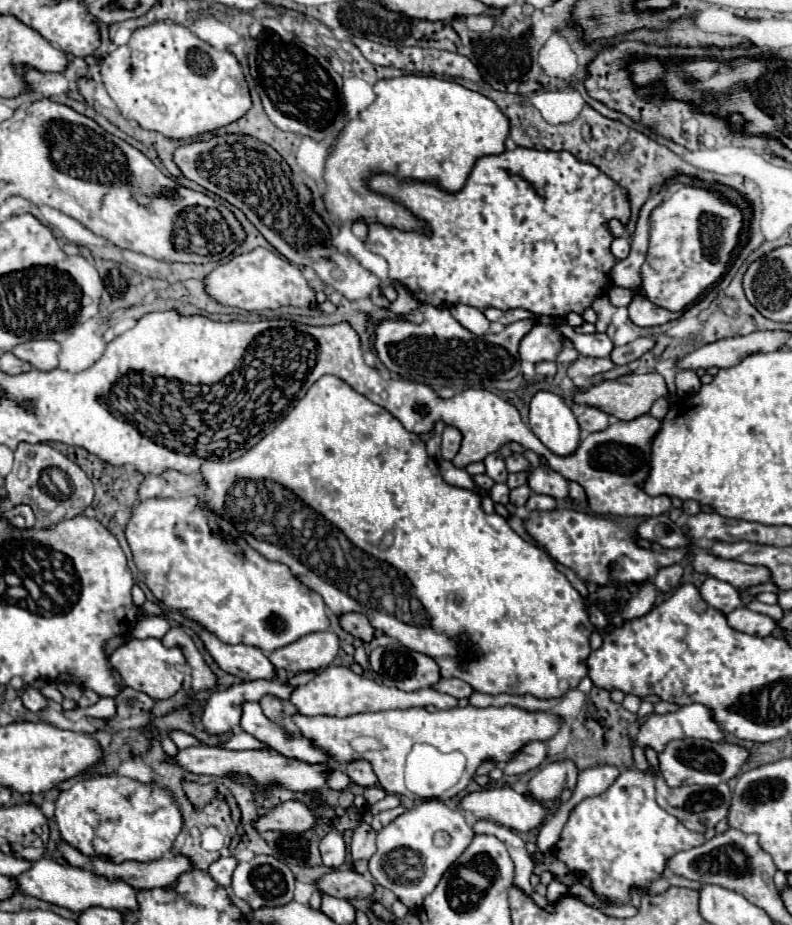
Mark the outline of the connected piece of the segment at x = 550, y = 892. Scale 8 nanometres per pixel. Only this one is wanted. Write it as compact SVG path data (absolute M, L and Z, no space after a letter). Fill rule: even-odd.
M551 881L549 887L547 887L547 899L549 901L557 901L565 893L567 893L567 887L561 881Z

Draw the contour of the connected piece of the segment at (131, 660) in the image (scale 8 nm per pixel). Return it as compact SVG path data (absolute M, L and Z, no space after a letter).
M131 639L123 643L119 649L113 651L111 655L113 667L119 671L123 683L135 691L147 693L151 699L163 701L171 699L177 691L183 687L185 679L185 669L187 669L187 659L181 653L179 647L165 647L159 639Z

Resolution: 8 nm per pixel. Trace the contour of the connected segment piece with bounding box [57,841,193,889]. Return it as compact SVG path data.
M57 841L57 851L61 853L61 857L71 867L81 867L85 871L93 871L93 875L105 875L105 879L125 879L125 883L129 883L131 887L137 887L137 889L151 889L151 887L167 887L167 885L173 885L181 873L193 869L193 865L189 863L189 859L183 857L183 855L179 855L175 859L157 859L157 861L149 861L149 863L139 863L139 861L113 863L109 859L87 857L83 853L79 853L77 849L73 849L71 845L67 845L65 841Z

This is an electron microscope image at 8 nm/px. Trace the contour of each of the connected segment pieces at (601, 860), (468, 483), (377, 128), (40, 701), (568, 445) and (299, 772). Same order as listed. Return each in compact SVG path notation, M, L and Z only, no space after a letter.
M631 769L631 771L623 771L605 793L583 799L569 813L569 819L551 853L577 875L589 877L595 895L605 897L613 905L627 905L631 903L633 887L647 893L647 887L663 875L669 859L677 855L677 851L689 851L689 847L699 847L705 841L707 839L703 833L689 831L679 819L675 819L673 815L669 815L665 809L657 805L653 775L643 773L639 769Z
M439 461L439 471L441 471L443 479L445 479L449 485L463 487L463 489L473 489L473 487L475 487L471 475L469 475L465 469L457 469L451 461Z
M403 75L395 79L381 79L375 83L373 91L375 101L347 123L327 155L323 175L327 189L323 203L339 227L349 227L357 221L363 221L367 225L381 223L399 231L425 231L425 223L421 223L421 219L417 219L417 215L413 215L407 207L401 207L401 203L389 199L387 195L369 191L369 179L377 173L387 173L401 181L425 181L437 183L437 187L443 191L461 191L465 179L469 177L469 171L473 169L473 163L481 155L499 155L505 151L505 139L509 137L509 119L485 95L431 75Z
M27 689L25 693L21 693L21 699L23 699L23 705L33 713L39 713L41 709L47 707L47 699L37 689Z
M539 391L529 405L531 431L557 455L573 455L581 443L581 429L573 411L555 393Z
M187 747L187 749L179 749L175 757L167 757L169 763L175 763L179 767L183 767L189 773L195 775L217 775L223 777L231 771L237 773L247 773L251 775L257 783L271 787L273 783L281 783L283 789L289 791L299 791L299 793L307 793L307 791L317 791L325 787L325 765L309 765L297 759L287 759L283 755L279 755L273 749L263 749L263 751L227 751L227 749L219 749L219 747Z

